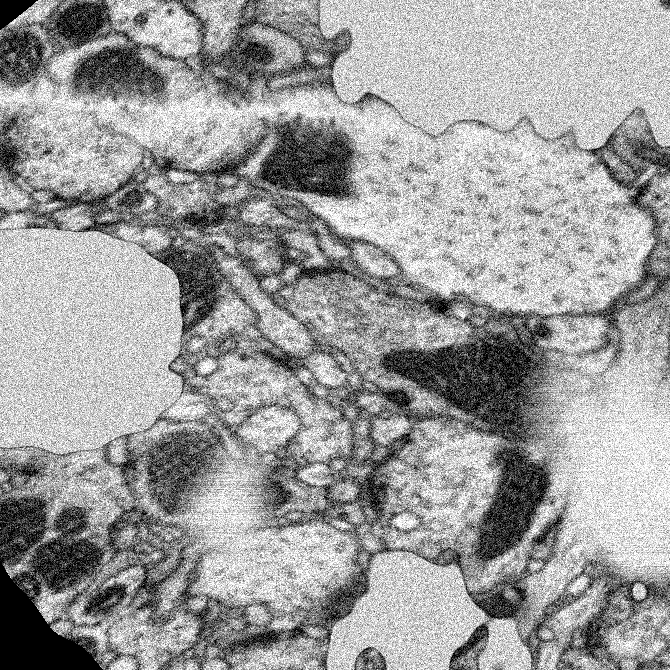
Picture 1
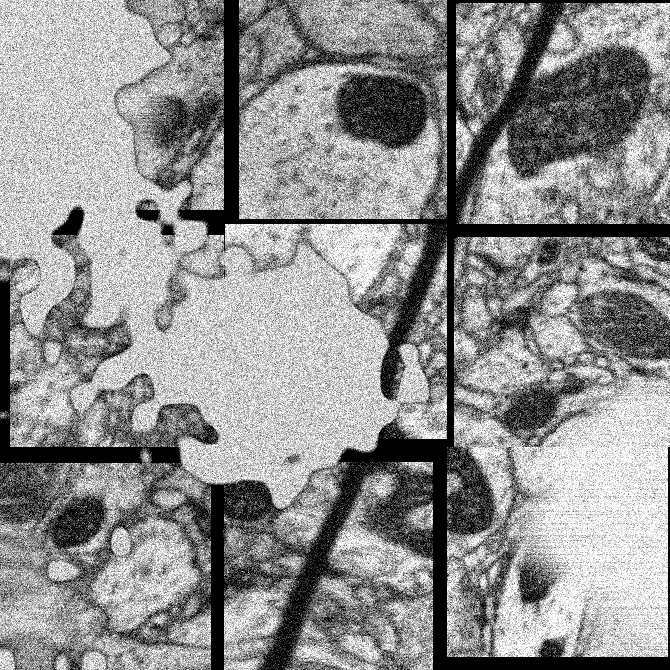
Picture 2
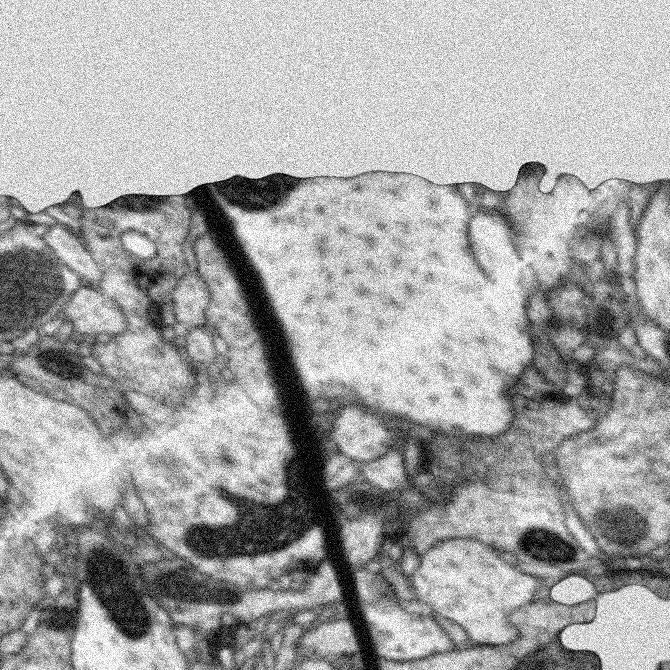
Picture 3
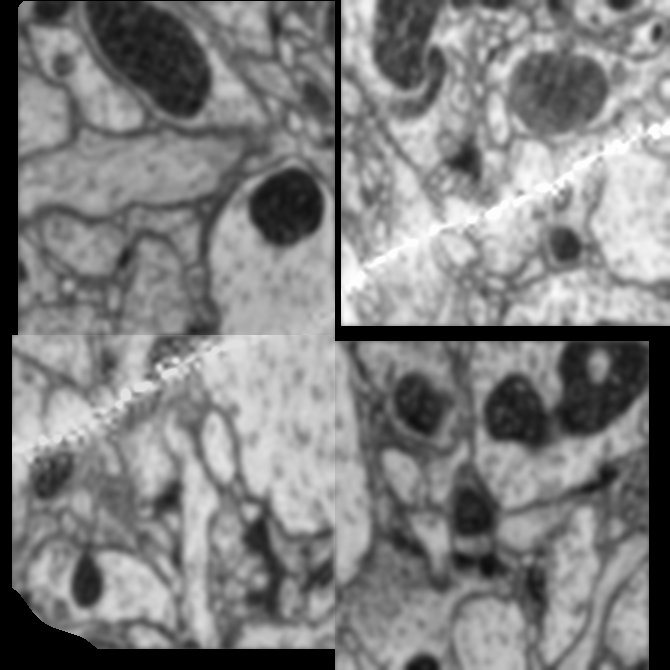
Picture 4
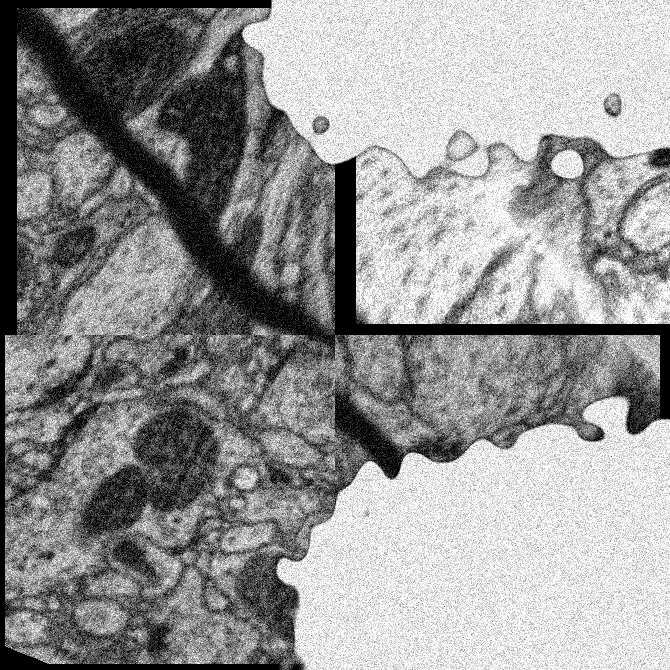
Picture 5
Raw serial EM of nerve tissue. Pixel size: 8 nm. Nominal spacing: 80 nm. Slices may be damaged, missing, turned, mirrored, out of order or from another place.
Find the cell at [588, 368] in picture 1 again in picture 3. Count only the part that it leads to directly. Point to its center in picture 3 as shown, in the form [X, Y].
[387, 471]

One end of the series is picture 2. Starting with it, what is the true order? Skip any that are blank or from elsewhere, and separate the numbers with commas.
2, 4, 3, 5, 1

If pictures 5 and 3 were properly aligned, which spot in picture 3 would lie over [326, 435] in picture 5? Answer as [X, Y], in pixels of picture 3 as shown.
[225, 317]

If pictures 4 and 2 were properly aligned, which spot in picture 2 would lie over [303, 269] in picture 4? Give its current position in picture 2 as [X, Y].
[349, 163]

